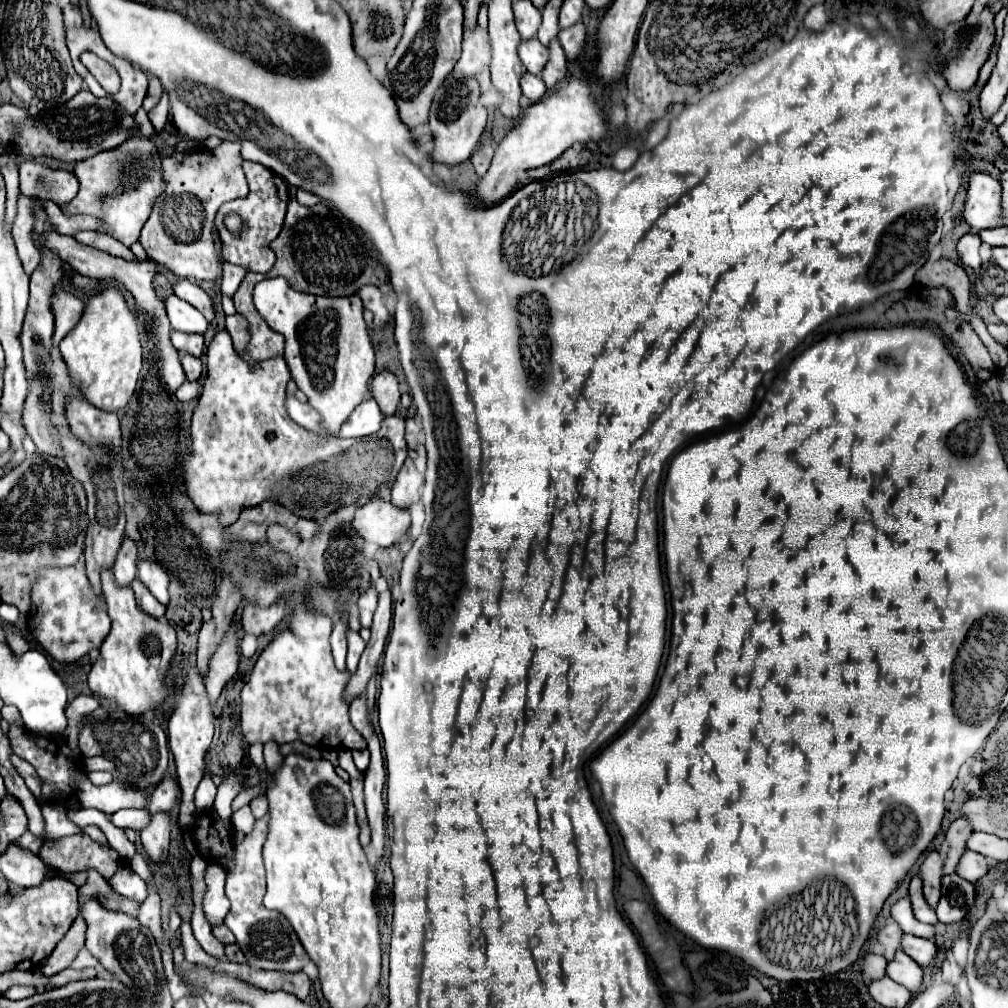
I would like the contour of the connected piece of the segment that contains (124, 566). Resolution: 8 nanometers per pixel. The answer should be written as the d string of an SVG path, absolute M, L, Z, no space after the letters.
M124 538L122 548L118 552L116 564L114 564L114 578L118 586L130 586L132 580L136 578L136 562L138 562L138 554L136 554L136 544L130 538Z

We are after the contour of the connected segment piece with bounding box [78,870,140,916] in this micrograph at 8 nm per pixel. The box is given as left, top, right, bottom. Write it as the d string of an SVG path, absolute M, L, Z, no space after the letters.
M88 870L88 880L86 884L78 890L78 900L86 902L86 900L98 900L106 910L116 910L116 912L124 912L130 916L138 916L140 904L134 900L128 900L120 894L116 894L108 882L96 872L96 870Z

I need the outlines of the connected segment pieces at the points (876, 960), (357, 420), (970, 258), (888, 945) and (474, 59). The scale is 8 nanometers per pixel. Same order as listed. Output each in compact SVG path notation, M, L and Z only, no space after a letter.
M866 954L864 958L864 966L862 966L862 978L864 982L872 982L878 978L886 976L886 958L884 956L876 956L876 954Z
M368 398L352 412L352 416L342 424L342 428L340 428L340 432L336 436L338 438L370 436L380 428L382 420L384 420L384 416L378 410L378 404L374 402L374 398Z
M966 234L958 242L958 254L960 254L962 264L970 266L974 272L978 272L980 266L982 266L982 260L980 260L980 254L978 254L980 244L982 244L982 240L980 240L978 234Z
M890 920L888 924L886 924L886 928L878 934L878 940L880 940L880 944L886 948L886 952L884 952L884 956L888 958L888 960L892 960L894 958L894 954L902 948L900 946L900 942L902 942L902 928L894 922L894 920Z
M476 26L474 32L464 34L462 42L462 56L456 64L456 68L464 74L476 74L482 68L490 66L490 46L488 46L488 34Z

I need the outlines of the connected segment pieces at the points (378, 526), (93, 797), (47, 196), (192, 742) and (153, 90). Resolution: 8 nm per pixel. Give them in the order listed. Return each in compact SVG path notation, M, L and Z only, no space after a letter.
M372 498L356 510L350 526L366 542L386 548L408 530L410 514L408 510L398 510L390 500Z
M78 772L78 800L84 808L96 808L104 814L114 814L120 808L144 808L146 794L138 788L124 784L122 780L112 780L106 786L94 786L86 774Z
M36 160L20 164L20 192L24 196L38 196L42 200L66 204L76 196L76 188L78 180L72 172L52 170Z
M186 664L186 674L188 674L188 688L178 686L176 694L176 710L168 722L168 744L174 754L176 766L178 766L178 782L182 788L182 806L180 806L180 828L190 828L194 824L194 818L198 814L194 806L194 790L198 788L202 774L204 774L204 754L212 742L214 736L214 716L212 716L212 706L206 698L204 692L204 682L198 674L198 670L190 664Z
M154 78L154 80L150 80L150 84L148 84L148 94L146 94L146 98L144 98L144 110L150 112L150 110L160 102L160 96L162 96L162 86L160 86L160 80Z

